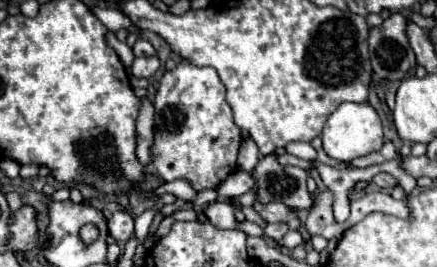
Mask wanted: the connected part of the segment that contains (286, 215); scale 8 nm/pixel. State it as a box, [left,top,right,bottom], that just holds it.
[253,203,299,231]

